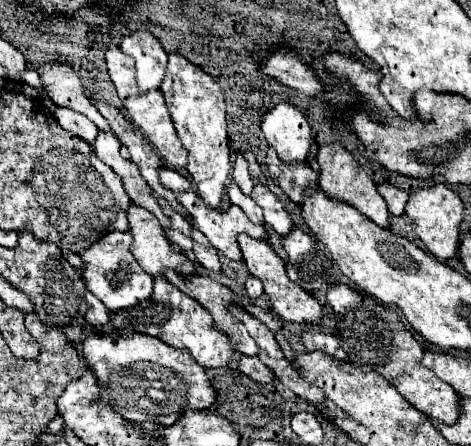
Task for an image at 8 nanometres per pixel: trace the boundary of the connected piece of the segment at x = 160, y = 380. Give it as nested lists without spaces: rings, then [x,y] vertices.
[[[116,332],[110,336],[92,334],[82,342],[82,356],[86,360],[86,366],[94,370],[104,400],[112,402],[114,410],[132,422],[156,422],[162,426],[172,426],[188,410],[208,410],[218,396],[204,368],[192,362],[188,352],[168,348],[168,344],[148,334],[132,334],[130,338],[124,338]]]

